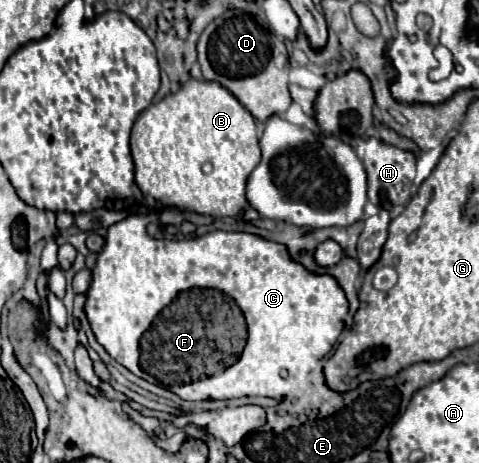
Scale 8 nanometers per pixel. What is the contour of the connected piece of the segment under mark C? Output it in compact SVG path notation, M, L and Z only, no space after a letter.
M150 211L146 215L133 213L109 226L105 246L99 252L97 264L93 268L93 280L87 290L85 304L85 312L97 336L97 342L129 372L141 378L149 378L149 374L145 374L139 366L139 338L153 322L149 320L149 314L155 312L157 316L179 292L187 288L215 288L229 294L239 304L249 330L247 346L241 358L225 372L209 376L207 380L199 380L197 384L171 386L171 392L175 392L181 400L231 400L243 396L271 396L276 400L295 398L295 394L307 386L309 374L317 366L323 368L324 363L318 362L326 360L343 330L353 325L353 318L349 315L349 302L339 282L329 274L309 272L289 256L287 246L265 240L257 234L213 230L203 236L181 240L155 240L147 234L146 225L158 220L157 212Z

